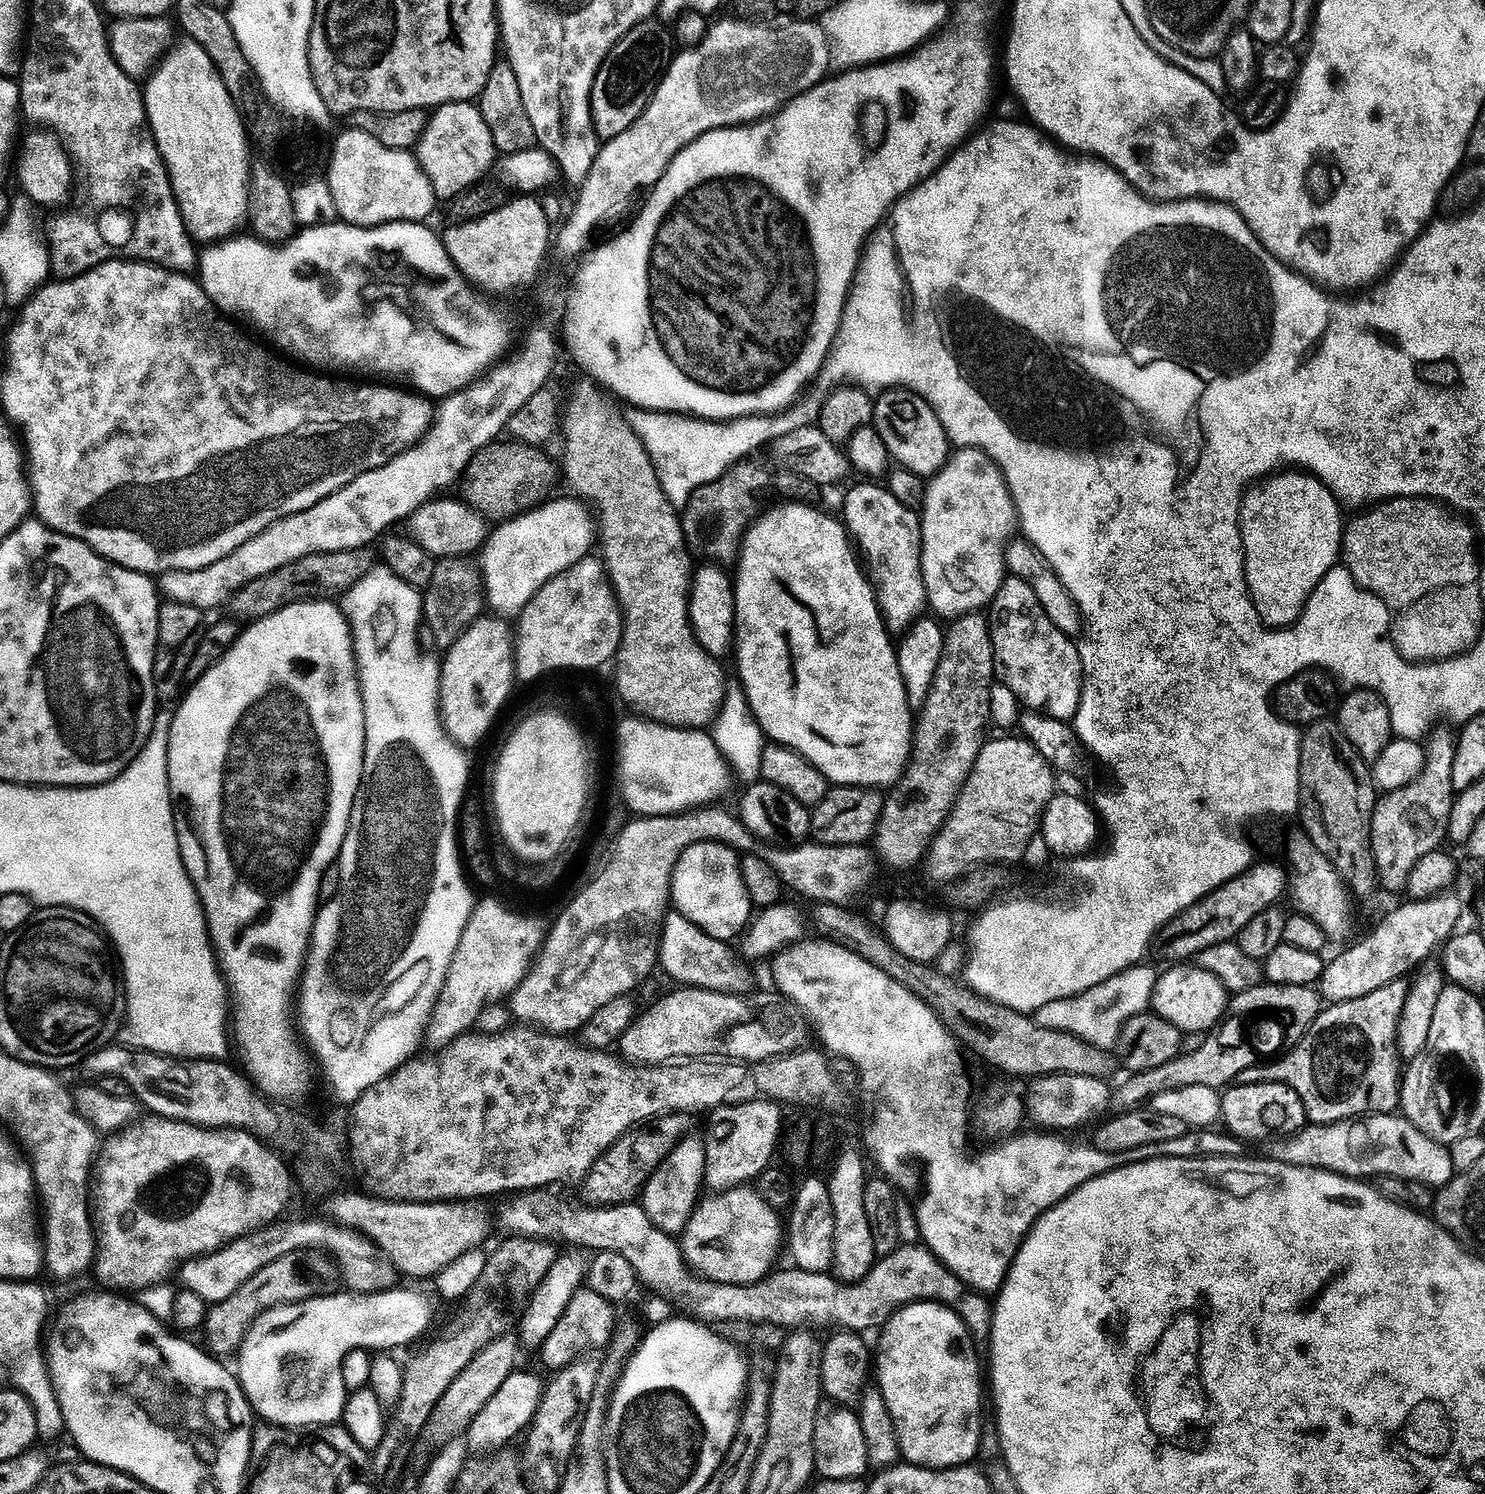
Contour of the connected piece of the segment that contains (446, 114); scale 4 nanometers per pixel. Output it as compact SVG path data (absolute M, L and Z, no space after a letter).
M472 102L442 104L435 109L415 146L414 155L437 197L444 202L451 202L468 189L477 187L481 183L479 180L498 164L490 126L486 126L486 118L482 118L479 107Z

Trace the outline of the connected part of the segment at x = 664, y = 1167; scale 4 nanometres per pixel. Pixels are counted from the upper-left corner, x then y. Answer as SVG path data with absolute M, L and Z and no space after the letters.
M692 1134L685 1135L659 1168L647 1177L642 1190L642 1207L654 1226L658 1226L658 1230L669 1234L683 1234L688 1231L688 1225L698 1212L707 1175L708 1144Z

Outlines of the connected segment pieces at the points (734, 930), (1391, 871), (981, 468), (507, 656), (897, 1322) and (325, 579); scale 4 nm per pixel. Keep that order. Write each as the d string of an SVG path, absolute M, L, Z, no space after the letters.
M707 840L685 850L672 875L670 900L675 911L681 912L687 920L694 922L715 940L732 942L736 935L737 939L747 929L754 916L754 905L746 890L746 882L742 878L740 862L741 857L738 855L737 849L730 848L727 844L715 844Z
M1433 727L1427 737L1427 748L1424 753L1424 769L1410 786L1402 790L1387 793L1377 803L1376 813L1372 819L1372 849L1376 859L1376 874L1381 885L1392 892L1405 891L1408 878L1417 857L1410 857L1402 868L1400 852L1423 854L1435 852L1440 844L1449 837L1454 823L1454 797L1457 795L1454 786L1454 758L1458 736L1448 728Z
M977 448L959 449L945 464L944 469L927 481L924 507L920 517L922 530L920 569L924 575L928 595L927 607L933 608L941 621L955 622L961 616L979 613L982 610L980 608L985 609L996 599L998 590L1006 579L1004 555L1017 528L1016 503L1012 501L1004 474L989 456Z
M475 622L465 630L459 642L447 653L440 673L440 714L444 717L444 728L456 744L471 750L488 736L488 731L496 724L496 719L504 712L512 687L517 687L516 658L514 655L514 632L510 627L500 628Z
M909 1304L908 1307L900 1309L883 1329L878 1348L878 1376L880 1381L878 1387L880 1393L886 1398L886 1406L892 1415L892 1421L896 1424L896 1433L900 1439L900 1455L909 1464L915 1464L918 1468L959 1468L973 1463L972 1460L980 1452L980 1443L984 1440L984 1396L986 1400L986 1376L980 1373L980 1356L976 1353L977 1341L972 1331L964 1324L964 1319L951 1308L945 1308L943 1304Z
M366 547L298 558L298 562L290 562L290 566L282 566L274 570L274 574L266 574L241 588L230 601L230 609L232 608L233 612L231 615L240 622L267 620L269 616L281 612L283 608L288 608L292 604L347 594L351 588L358 586L358 582L362 582L362 578L366 578L366 574L370 574L373 568L377 567L378 556L372 551L371 547Z

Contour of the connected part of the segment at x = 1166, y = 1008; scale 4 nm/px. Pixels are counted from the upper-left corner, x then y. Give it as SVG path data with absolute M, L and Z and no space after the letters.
M1199 966L1192 968L1172 968L1156 981L1156 989L1152 995L1151 1011L1166 1022L1170 1022L1185 1034L1204 1032L1208 1034L1212 1028L1229 1011L1230 993L1222 981L1214 974L1208 973Z

